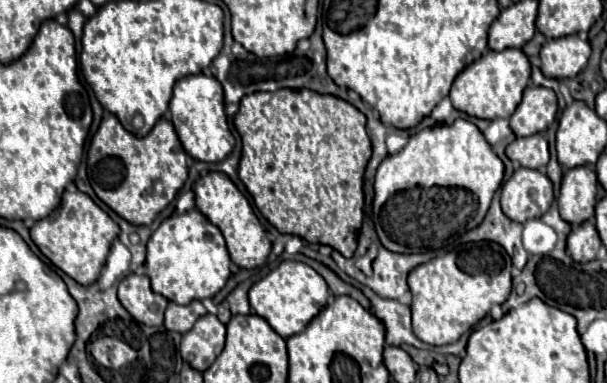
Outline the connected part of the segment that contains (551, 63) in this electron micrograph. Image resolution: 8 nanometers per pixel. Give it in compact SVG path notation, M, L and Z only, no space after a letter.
M578 35L550 39L542 45L540 61L542 75L550 79L570 79L586 69L590 57L590 43Z

